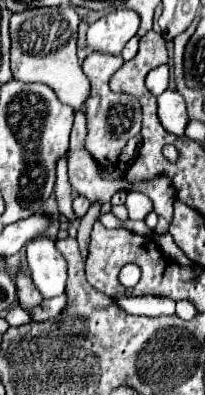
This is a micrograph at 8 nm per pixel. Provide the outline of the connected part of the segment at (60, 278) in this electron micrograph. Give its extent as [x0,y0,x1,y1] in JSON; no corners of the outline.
[28,237,66,299]

